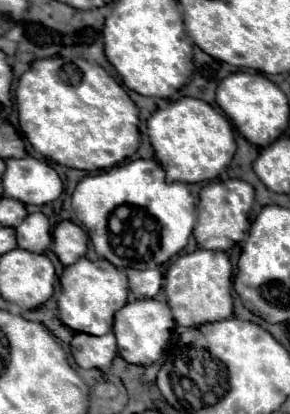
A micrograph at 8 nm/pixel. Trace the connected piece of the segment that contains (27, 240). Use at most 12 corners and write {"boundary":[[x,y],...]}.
{"boundary":[[44,213],[16,227],[18,247],[44,253],[52,243]]}

